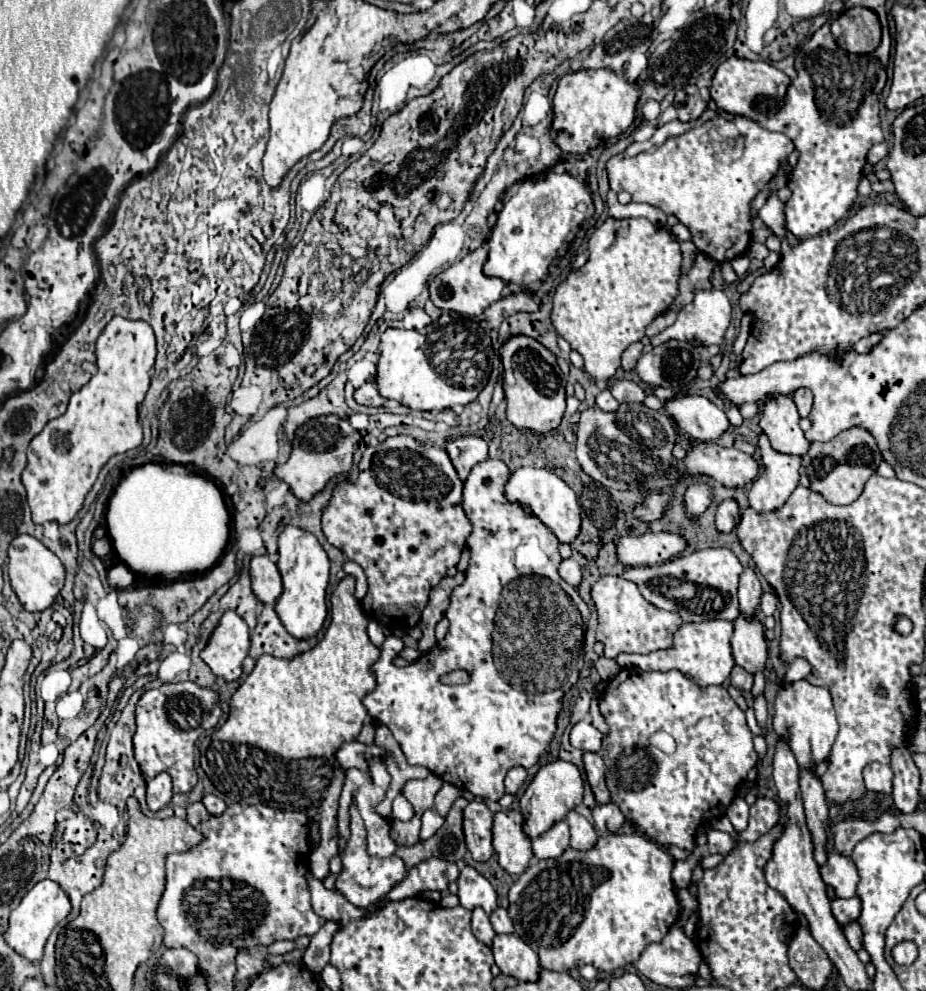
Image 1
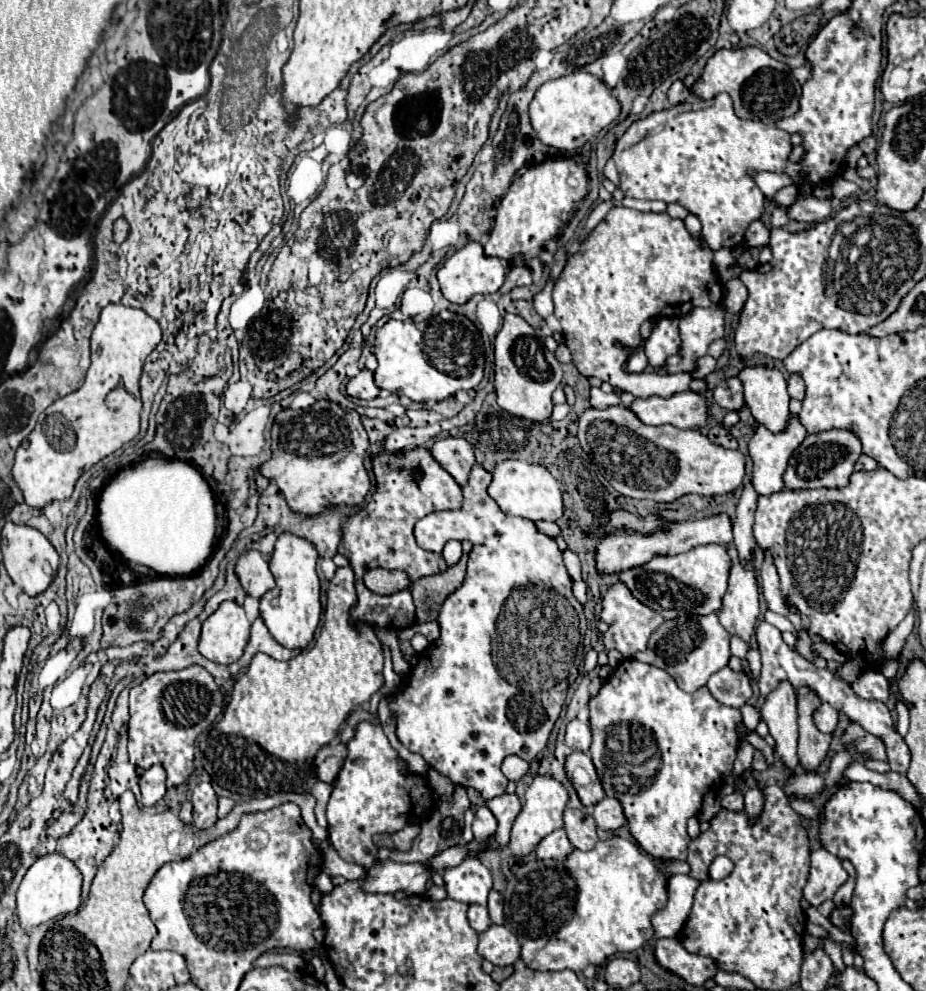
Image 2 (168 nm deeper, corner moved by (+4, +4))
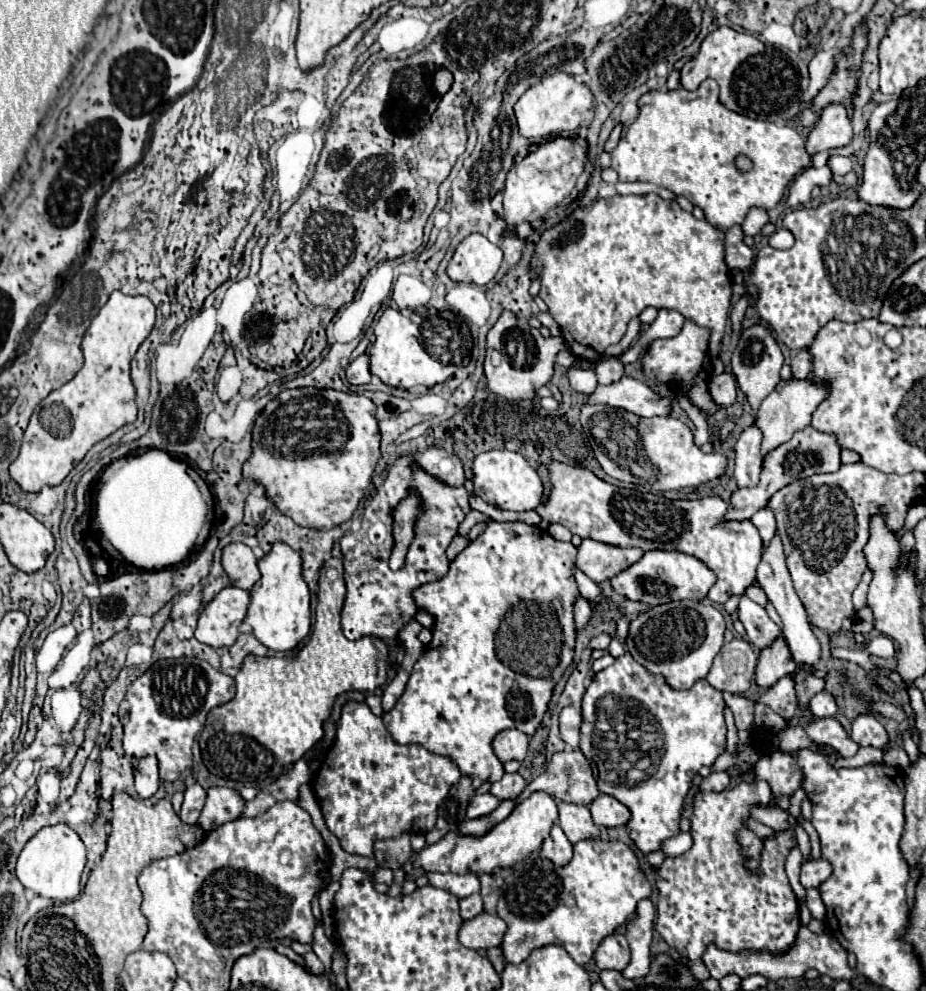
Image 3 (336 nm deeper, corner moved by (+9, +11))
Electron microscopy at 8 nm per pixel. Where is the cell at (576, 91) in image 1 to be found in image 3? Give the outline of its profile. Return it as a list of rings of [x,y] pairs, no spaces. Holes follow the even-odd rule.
[[[555,73],[537,85],[529,87],[515,103],[515,119],[523,137],[547,137],[561,131],[577,131],[583,125],[583,115],[591,111],[593,95],[585,83],[579,83],[571,73]]]

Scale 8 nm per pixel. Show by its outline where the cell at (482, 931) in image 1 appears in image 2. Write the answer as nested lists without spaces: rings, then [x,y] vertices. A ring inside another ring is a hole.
[[[470,906],[468,908],[468,922],[476,932],[484,932],[486,928],[490,928],[490,916],[488,916],[488,908],[486,906]]]

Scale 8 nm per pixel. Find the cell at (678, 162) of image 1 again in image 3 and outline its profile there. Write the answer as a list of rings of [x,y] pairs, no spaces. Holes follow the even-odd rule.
[[[713,79],[703,81],[693,93],[685,89],[649,91],[643,97],[649,99],[639,103],[639,117],[629,125],[627,133],[611,153],[611,169],[619,173],[619,181],[649,181],[673,191],[675,195],[683,195],[693,205],[701,207],[707,223],[717,229],[727,231],[733,225],[743,223],[751,207],[763,207],[767,211],[773,209],[783,199],[783,193],[793,177],[811,167],[811,155],[805,151],[805,141],[795,129],[729,111],[721,105],[719,85]],[[739,153],[753,161],[753,169],[749,173],[739,173],[735,169],[735,157]]]

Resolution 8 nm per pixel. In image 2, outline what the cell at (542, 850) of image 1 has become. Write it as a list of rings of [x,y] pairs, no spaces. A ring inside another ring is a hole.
[[[560,828],[560,830],[554,830],[552,834],[548,834],[536,848],[536,856],[542,858],[542,860],[564,860],[570,852],[572,852],[572,844],[566,836],[566,832]]]

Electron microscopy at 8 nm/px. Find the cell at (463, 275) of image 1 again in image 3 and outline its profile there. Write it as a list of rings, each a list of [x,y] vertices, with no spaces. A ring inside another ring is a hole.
[[[471,233],[457,245],[447,265],[447,275],[453,281],[487,285],[495,277],[501,259],[503,253],[497,245],[489,243],[487,237],[479,233]]]

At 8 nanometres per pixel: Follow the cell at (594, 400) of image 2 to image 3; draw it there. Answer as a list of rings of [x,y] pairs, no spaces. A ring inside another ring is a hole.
[[[575,361],[573,367],[569,367],[569,383],[575,391],[579,393],[585,393],[585,395],[591,395],[593,389],[597,389],[597,379],[595,379],[595,373],[593,371],[583,371],[577,367],[579,361]]]

